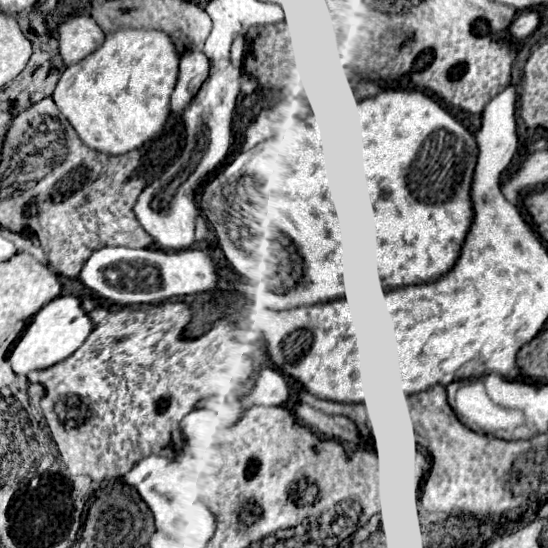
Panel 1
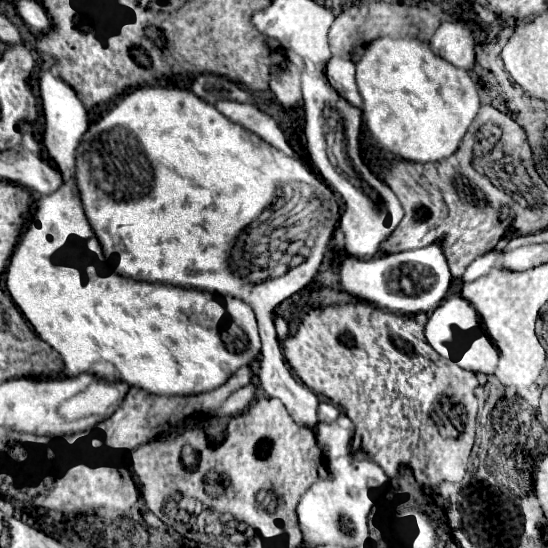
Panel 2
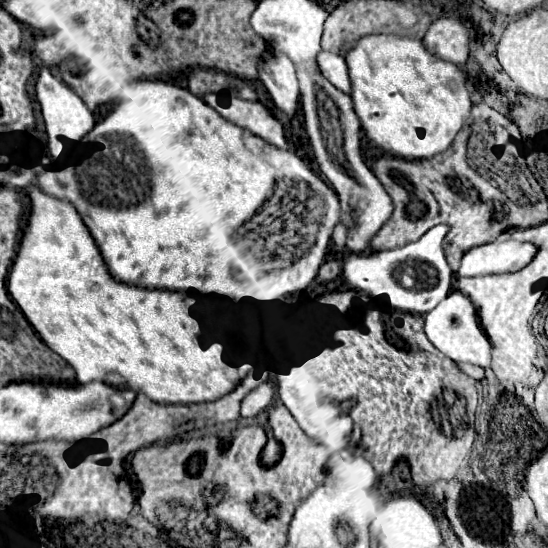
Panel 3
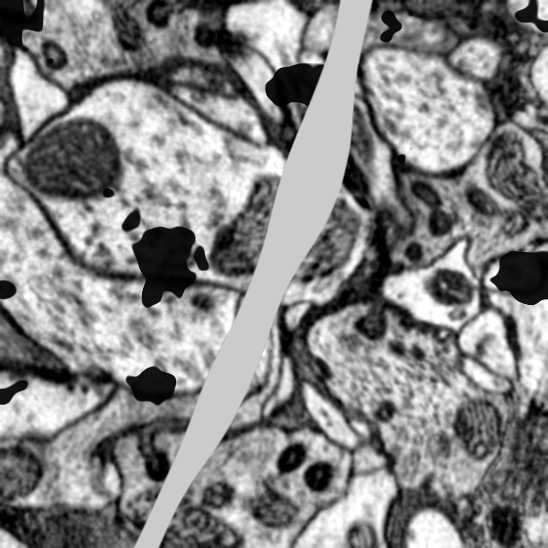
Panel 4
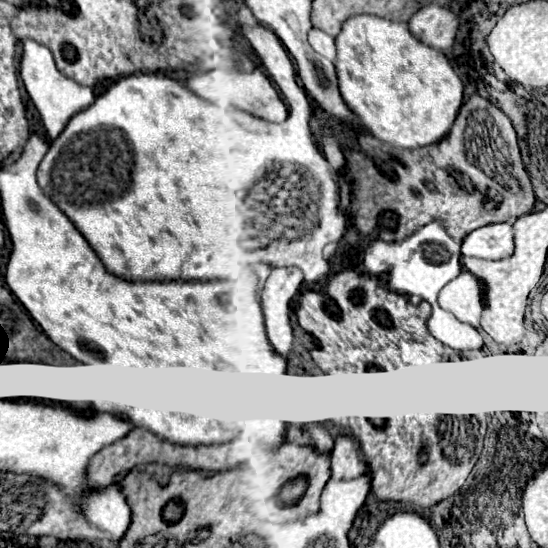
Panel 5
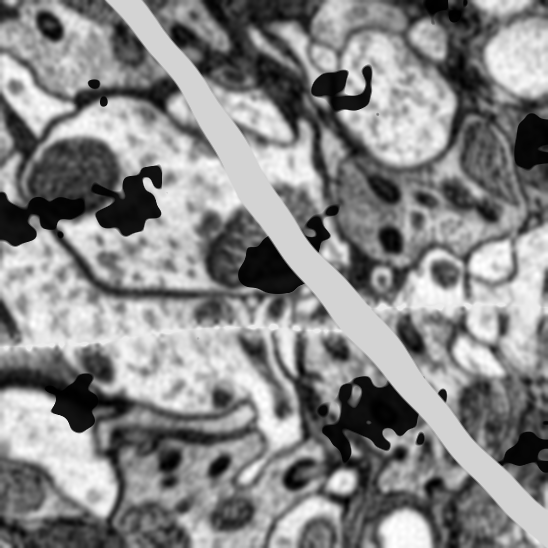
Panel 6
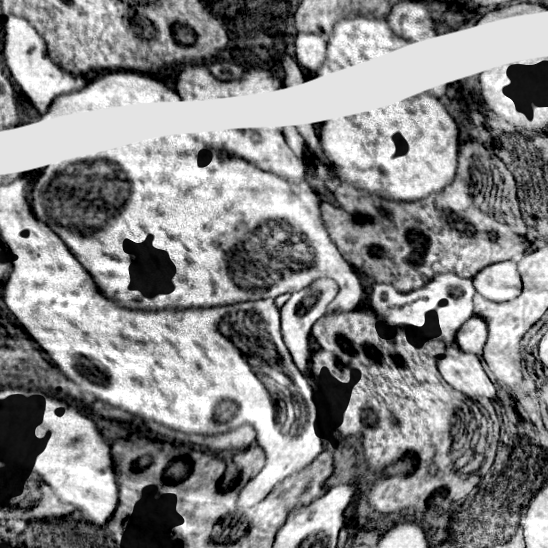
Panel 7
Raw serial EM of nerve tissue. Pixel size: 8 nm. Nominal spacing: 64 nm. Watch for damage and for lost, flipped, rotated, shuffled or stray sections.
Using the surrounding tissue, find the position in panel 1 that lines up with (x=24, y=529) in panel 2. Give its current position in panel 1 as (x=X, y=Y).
(x=536, y=534)

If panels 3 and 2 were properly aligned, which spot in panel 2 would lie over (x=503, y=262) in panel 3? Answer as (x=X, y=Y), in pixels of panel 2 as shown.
(x=506, y=267)

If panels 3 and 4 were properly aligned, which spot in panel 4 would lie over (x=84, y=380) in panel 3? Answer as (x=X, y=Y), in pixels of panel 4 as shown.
(x=62, y=368)

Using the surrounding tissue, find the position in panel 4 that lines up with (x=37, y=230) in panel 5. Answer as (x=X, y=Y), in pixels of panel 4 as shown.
(x=1, y=220)

